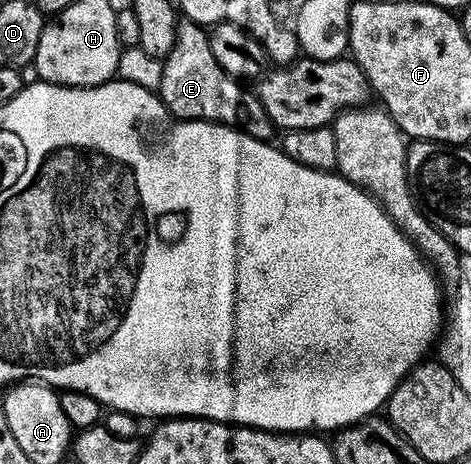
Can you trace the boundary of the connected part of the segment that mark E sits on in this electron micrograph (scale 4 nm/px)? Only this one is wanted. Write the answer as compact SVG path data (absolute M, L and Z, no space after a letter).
M183 18L176 29L176 45L172 45L172 53L168 53L162 60L162 77L156 92L171 115L176 119L205 119L208 123L220 123L223 127L237 127L245 135L257 139L273 140L273 135L276 134L274 122L268 117L264 105L260 105L257 94L246 87L249 86L243 85L239 80L233 79L227 71L220 69L220 61L216 61L212 53L207 28Z

